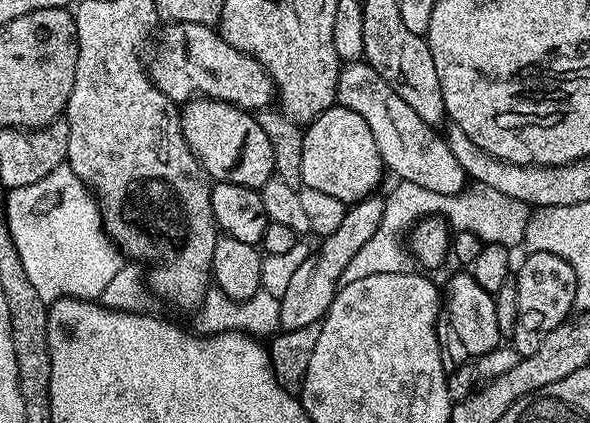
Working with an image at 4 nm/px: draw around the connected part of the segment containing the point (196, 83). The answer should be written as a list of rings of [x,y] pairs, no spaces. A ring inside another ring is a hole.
[[[175,23],[173,28],[174,48],[156,53],[154,61],[148,64],[150,79],[168,99],[175,102],[191,98],[223,100],[251,114],[271,107],[276,89],[259,60],[228,46],[211,25]]]

